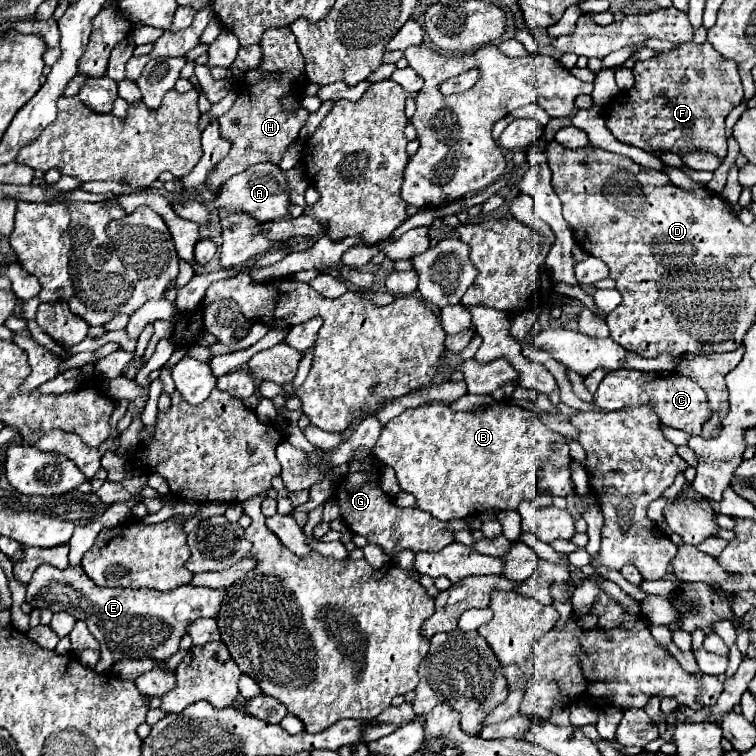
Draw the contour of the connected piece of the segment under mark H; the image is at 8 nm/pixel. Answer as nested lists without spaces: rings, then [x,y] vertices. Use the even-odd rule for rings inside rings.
[[[288,26],[268,28],[262,34],[260,48],[262,48],[262,60],[256,70],[266,74],[266,78],[260,78],[254,84],[248,84],[246,78],[240,80],[236,86],[238,98],[236,98],[234,106],[224,116],[216,118],[220,136],[230,140],[232,146],[230,146],[230,152],[226,154],[226,158],[222,162],[218,162],[216,168],[208,174],[206,188],[210,194],[216,194],[228,178],[244,172],[246,168],[250,168],[256,162],[280,164],[284,152],[298,138],[298,132],[310,114],[306,108],[302,108],[302,104],[298,104],[292,112],[286,112],[286,108],[282,108],[284,96],[290,96],[290,94],[298,96],[304,92],[304,86],[300,86],[302,74],[304,74],[304,60],[302,60],[302,54],[298,50],[292,30]],[[272,74],[280,74],[280,76],[272,78]]]

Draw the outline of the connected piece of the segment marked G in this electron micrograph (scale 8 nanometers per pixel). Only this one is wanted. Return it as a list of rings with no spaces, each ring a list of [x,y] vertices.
[[[374,448],[358,450],[354,452],[352,460],[348,462],[350,470],[344,476],[344,480],[338,484],[334,492],[334,500],[340,506],[340,516],[348,524],[348,528],[354,534],[370,538],[370,544],[376,544],[384,550],[388,556],[396,556],[402,550],[412,552],[440,552],[448,544],[456,542],[454,532],[448,532],[448,522],[434,520],[428,512],[422,512],[420,508],[400,508],[394,504],[394,498],[382,492],[380,488],[380,462],[374,454]]]

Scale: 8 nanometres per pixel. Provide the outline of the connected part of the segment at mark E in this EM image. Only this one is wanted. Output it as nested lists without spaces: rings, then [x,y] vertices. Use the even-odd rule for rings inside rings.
[[[44,564],[42,568],[36,568],[36,572],[32,574],[32,580],[28,582],[28,594],[26,594],[26,600],[32,608],[40,608],[40,610],[48,608],[52,612],[68,612],[76,620],[86,622],[92,636],[100,642],[100,662],[94,668],[98,672],[110,670],[114,662],[124,660],[124,658],[136,658],[136,660],[152,658],[156,662],[162,662],[162,660],[174,656],[178,652],[180,638],[184,636],[188,624],[198,618],[214,618],[220,610],[222,598],[224,598],[224,590],[192,588],[190,584],[168,590],[168,592],[160,592],[160,590],[152,590],[152,588],[134,590],[134,588],[120,588],[120,586],[118,588],[100,588],[86,576],[82,566],[68,566],[66,570],[58,570],[48,564]]]

